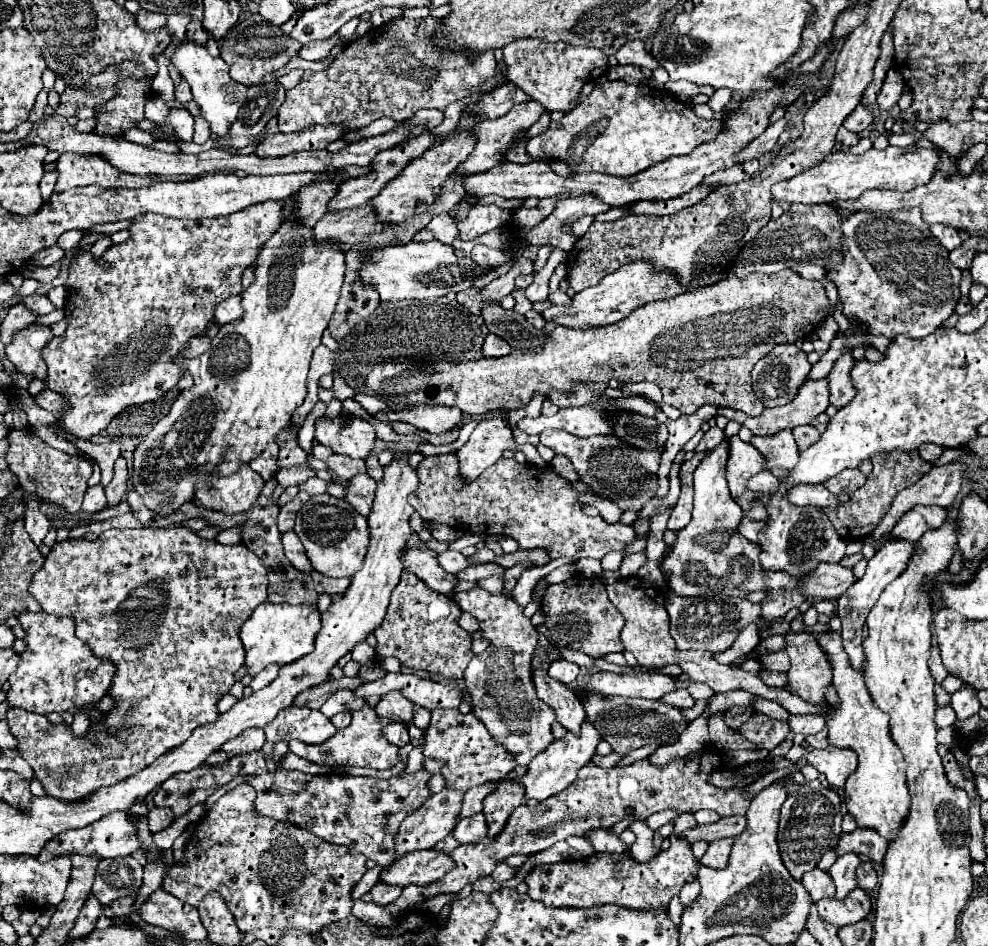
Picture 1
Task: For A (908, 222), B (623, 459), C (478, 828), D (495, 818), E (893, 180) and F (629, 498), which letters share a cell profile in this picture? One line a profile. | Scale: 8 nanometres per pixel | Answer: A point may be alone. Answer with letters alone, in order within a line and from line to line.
A
B F
C
D
E

